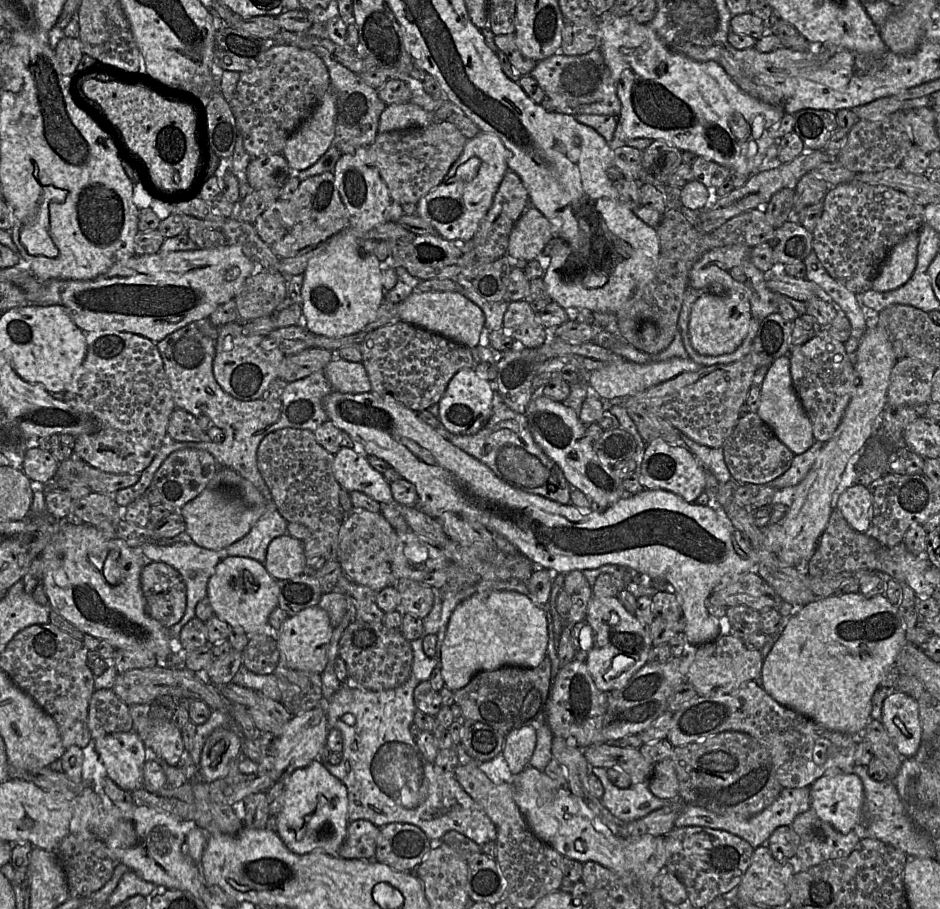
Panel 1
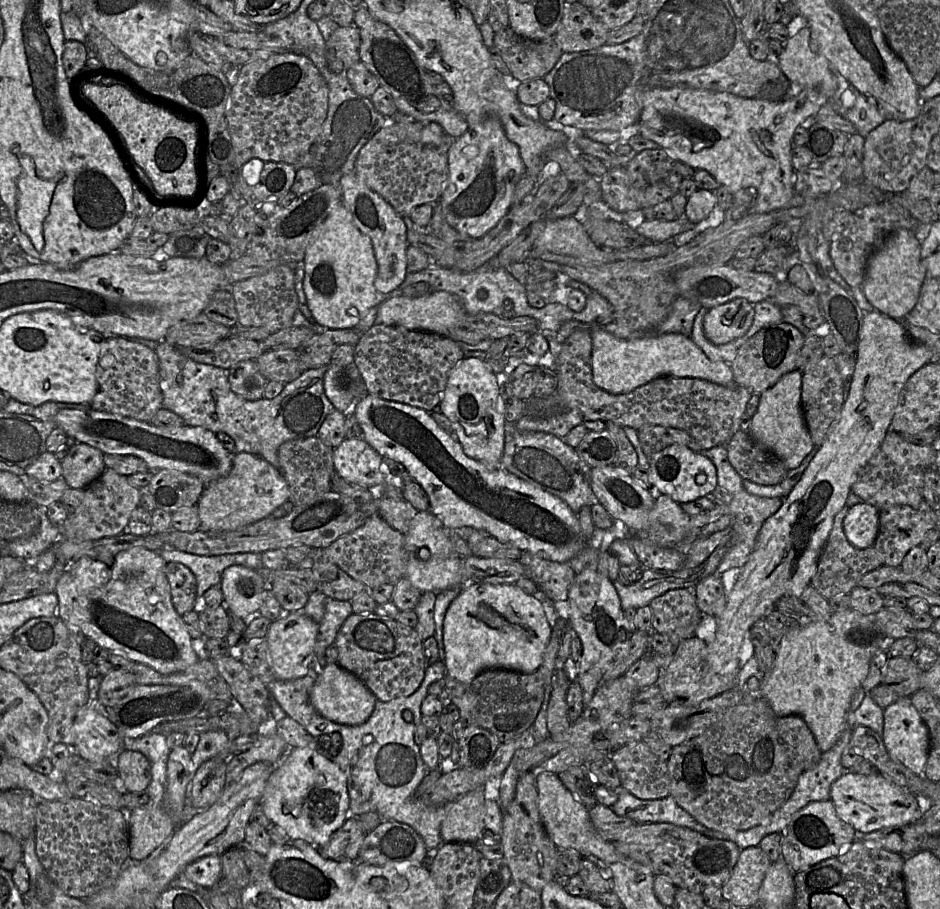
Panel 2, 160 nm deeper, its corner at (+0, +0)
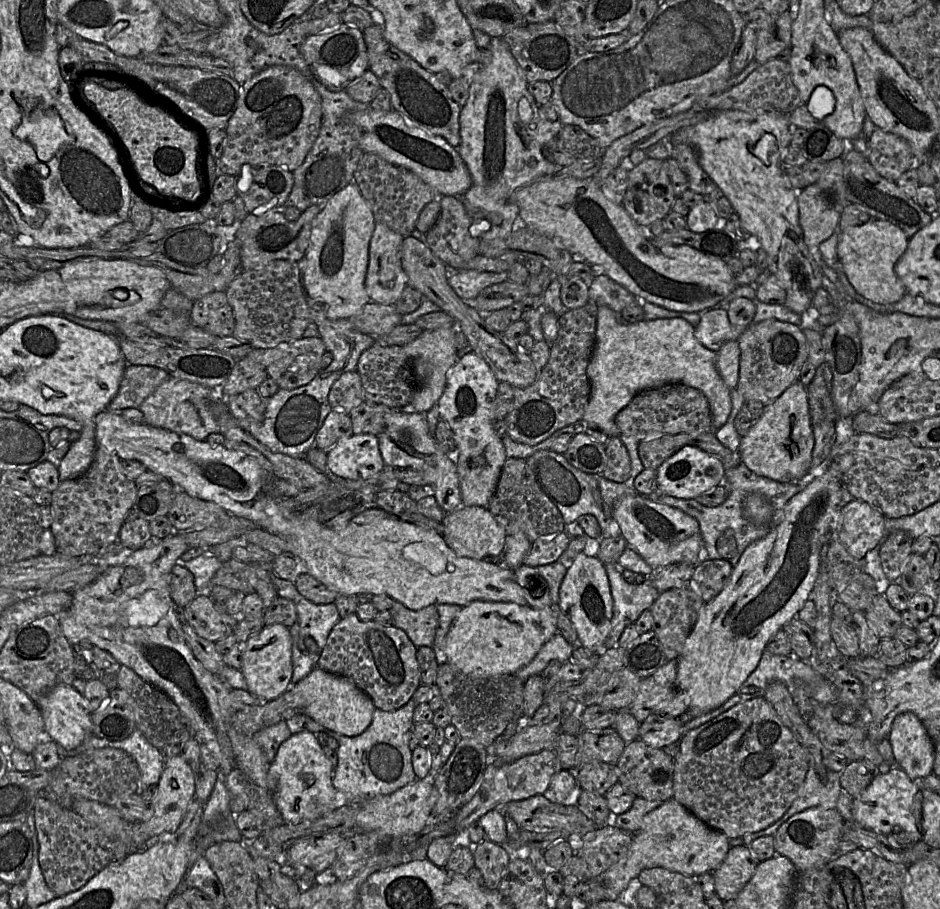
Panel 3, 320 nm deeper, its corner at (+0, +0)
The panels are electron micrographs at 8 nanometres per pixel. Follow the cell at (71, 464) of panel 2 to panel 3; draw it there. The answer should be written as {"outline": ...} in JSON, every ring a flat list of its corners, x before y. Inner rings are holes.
{"outline":[[95,418,83,424,78,440,70,445,67,454,58,465,60,481,71,480,84,474,93,462,97,448]]}

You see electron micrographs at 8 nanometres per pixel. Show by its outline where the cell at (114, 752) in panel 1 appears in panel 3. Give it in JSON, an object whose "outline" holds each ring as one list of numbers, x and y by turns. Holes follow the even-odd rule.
{"outline":[[60,684,40,698,37,705,43,722,45,736,55,742,61,750,72,751,80,746,92,732,91,712,87,699,70,685]]}

